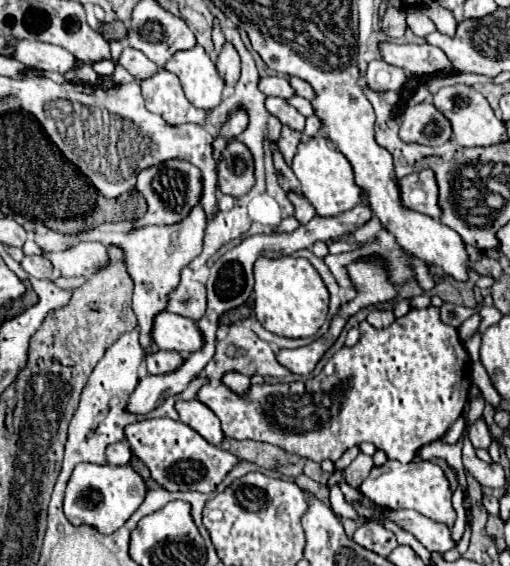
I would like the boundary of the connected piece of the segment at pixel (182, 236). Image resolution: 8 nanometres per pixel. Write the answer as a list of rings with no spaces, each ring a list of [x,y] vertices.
[[[201,202],[195,204],[195,208],[179,222],[171,226],[143,226],[131,234],[125,234],[117,230],[113,224],[101,224],[99,228],[93,228],[85,232],[83,240],[97,240],[103,244],[115,244],[121,246],[125,252],[125,264],[127,270],[135,282],[135,294],[133,294],[133,312],[139,322],[139,344],[147,352],[153,346],[151,340],[151,324],[159,312],[167,310],[167,296],[179,286],[179,276],[185,266],[201,252],[203,248],[203,234],[207,226],[207,214],[201,208]]]

